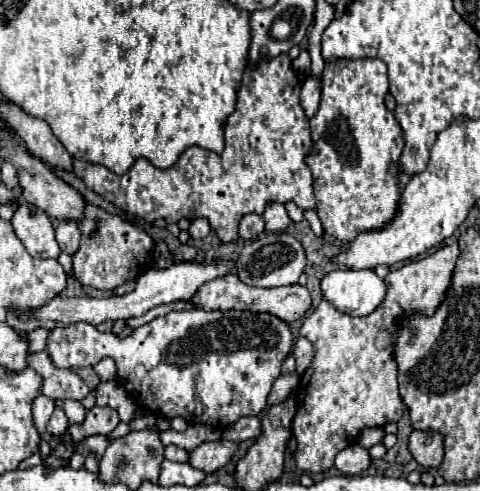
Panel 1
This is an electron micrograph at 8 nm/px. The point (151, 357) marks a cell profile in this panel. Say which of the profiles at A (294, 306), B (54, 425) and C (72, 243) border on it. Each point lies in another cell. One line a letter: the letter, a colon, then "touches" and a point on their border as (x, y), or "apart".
A: touches (244, 310)
B: apart
C: apart

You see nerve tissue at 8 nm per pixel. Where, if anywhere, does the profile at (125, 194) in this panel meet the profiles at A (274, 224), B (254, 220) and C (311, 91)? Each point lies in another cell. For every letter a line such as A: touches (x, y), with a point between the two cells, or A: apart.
A: touches (270, 201)
B: touches (242, 217)
C: touches (299, 102)

